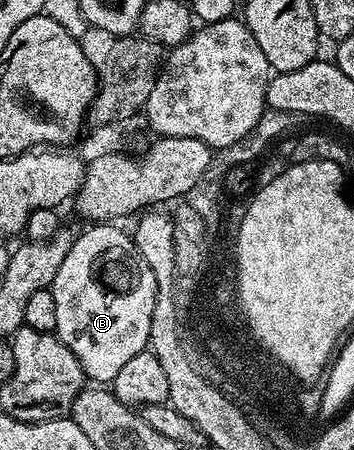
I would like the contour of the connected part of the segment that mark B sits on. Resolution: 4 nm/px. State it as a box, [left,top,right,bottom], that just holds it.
[50,225,157,384]

